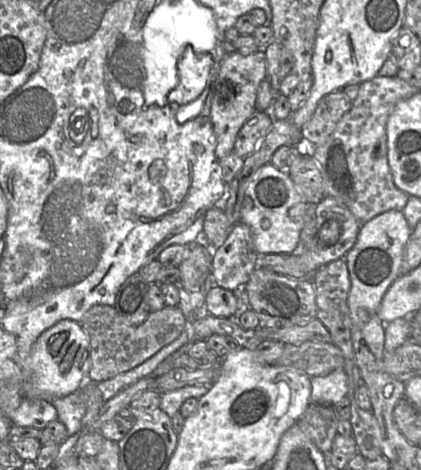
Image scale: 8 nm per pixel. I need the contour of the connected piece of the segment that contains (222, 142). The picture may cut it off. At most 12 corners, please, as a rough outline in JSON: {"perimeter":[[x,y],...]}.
{"perimeter":[[263,50],[227,53],[211,84],[215,154],[234,152],[267,78]]}

